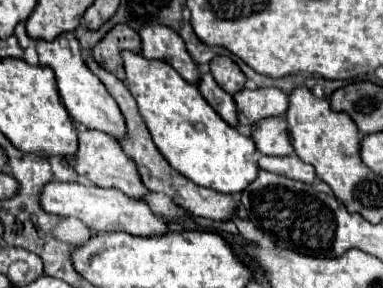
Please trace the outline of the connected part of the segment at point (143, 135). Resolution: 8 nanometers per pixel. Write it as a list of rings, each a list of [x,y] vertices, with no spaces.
[[[86,54],[86,66],[102,80],[102,84],[106,86],[106,90],[110,92],[110,96],[118,102],[120,106],[120,112],[124,116],[124,122],[126,122],[126,136],[120,142],[122,150],[126,152],[126,156],[136,164],[138,168],[138,174],[144,182],[144,186],[152,192],[160,192],[160,194],[166,194],[170,196],[178,206],[182,206],[184,210],[188,210],[190,214],[194,216],[204,216],[204,218],[212,218],[212,220],[228,220],[234,216],[234,210],[236,210],[236,202],[232,200],[232,196],[226,196],[226,194],[218,194],[210,188],[202,188],[194,182],[190,182],[186,176],[178,174],[174,168],[170,168],[170,164],[166,162],[166,158],[160,154],[160,150],[154,146],[152,142],[152,136],[138,112],[138,106],[136,106],[136,100],[128,94],[128,88],[122,80],[118,80],[114,74],[110,74],[108,70],[104,70],[90,54]]]

